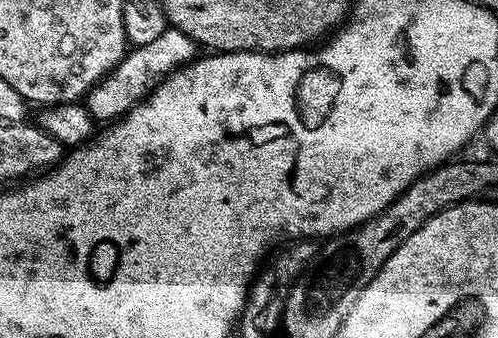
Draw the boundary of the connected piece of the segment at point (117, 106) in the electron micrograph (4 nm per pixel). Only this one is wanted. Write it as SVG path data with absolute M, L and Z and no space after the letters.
M174 28L161 32L161 36L157 36L150 44L131 46L127 55L100 82L95 83L87 91L85 99L87 111L94 116L96 123L114 123L128 114L136 104L150 98L160 82L166 80L173 71L194 62L196 57L197 47L193 39L185 36L185 32Z

